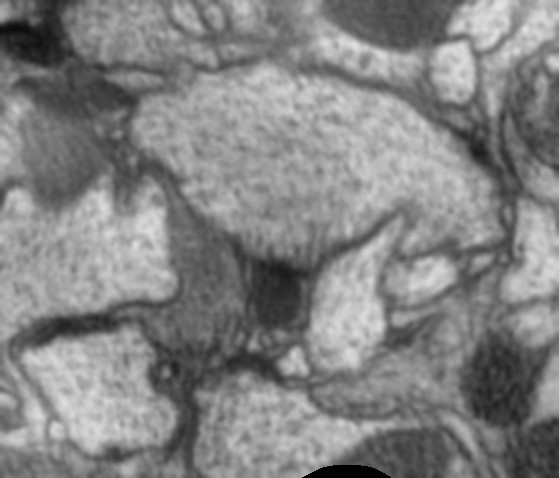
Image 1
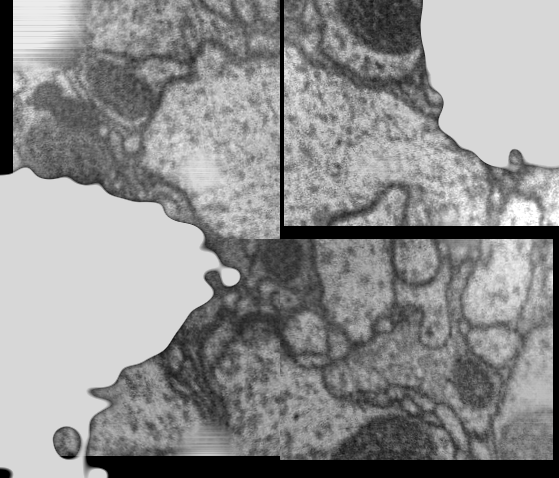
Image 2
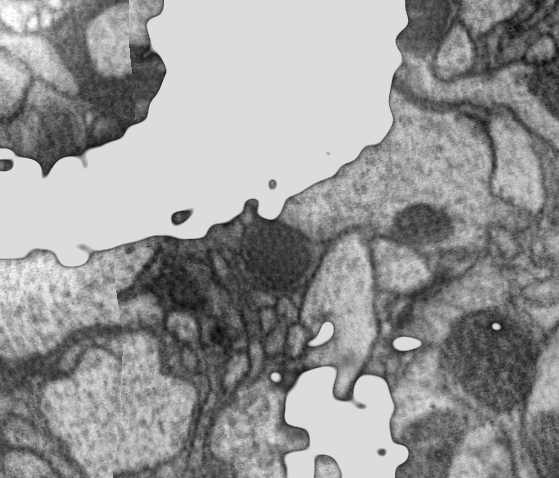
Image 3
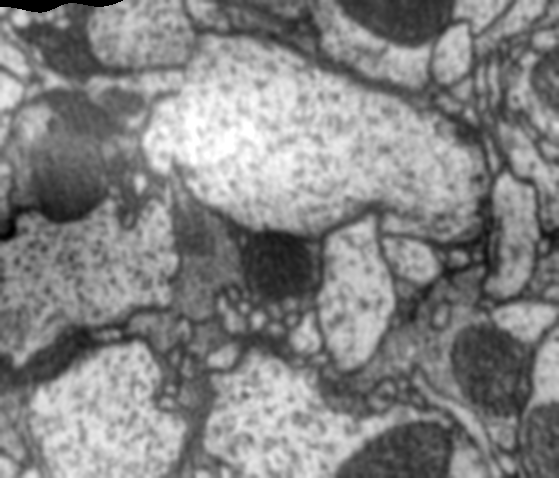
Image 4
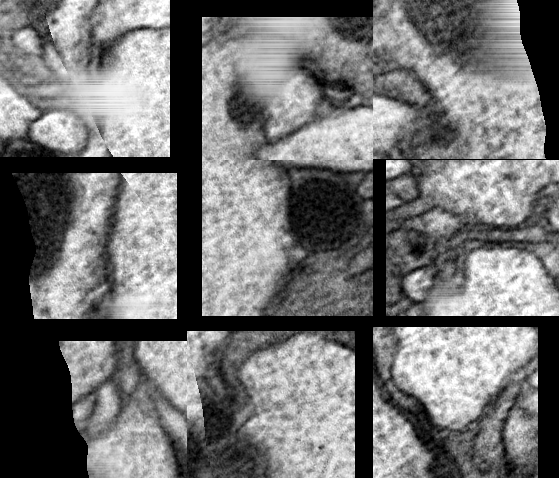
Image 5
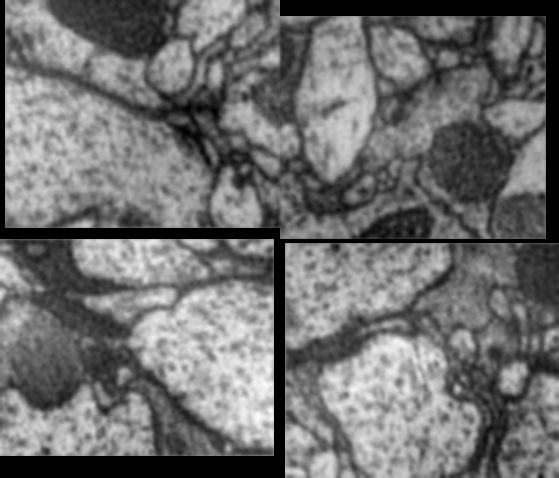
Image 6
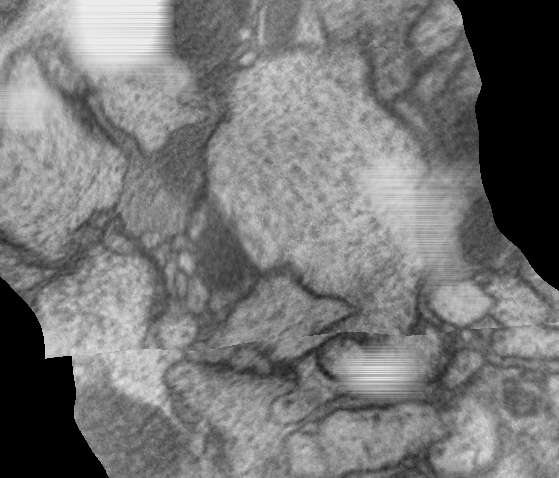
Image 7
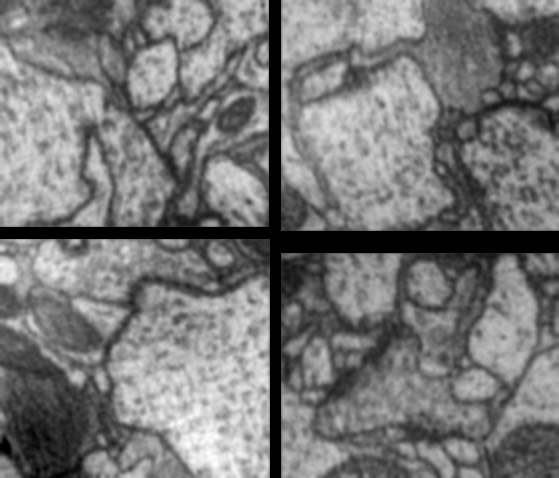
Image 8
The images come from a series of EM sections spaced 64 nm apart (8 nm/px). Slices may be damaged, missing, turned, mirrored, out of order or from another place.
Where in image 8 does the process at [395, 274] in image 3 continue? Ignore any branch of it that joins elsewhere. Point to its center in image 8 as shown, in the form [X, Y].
[428, 286]

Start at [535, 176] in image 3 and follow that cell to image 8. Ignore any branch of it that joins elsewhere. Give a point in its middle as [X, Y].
[504, 341]

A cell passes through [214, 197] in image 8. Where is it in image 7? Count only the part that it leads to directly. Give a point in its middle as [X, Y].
[469, 425]

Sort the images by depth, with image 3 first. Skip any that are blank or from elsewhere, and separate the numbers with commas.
3, 5, 6, 4, 1, 2, 7, 8

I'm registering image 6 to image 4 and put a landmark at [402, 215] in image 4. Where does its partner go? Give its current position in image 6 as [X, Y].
[126, 214]

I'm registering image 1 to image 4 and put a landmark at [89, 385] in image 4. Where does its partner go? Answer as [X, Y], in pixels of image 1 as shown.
[79, 354]

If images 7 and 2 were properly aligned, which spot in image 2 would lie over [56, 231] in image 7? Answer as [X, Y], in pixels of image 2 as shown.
[160, 409]

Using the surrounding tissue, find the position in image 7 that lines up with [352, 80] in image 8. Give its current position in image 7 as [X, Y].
[80, 108]

